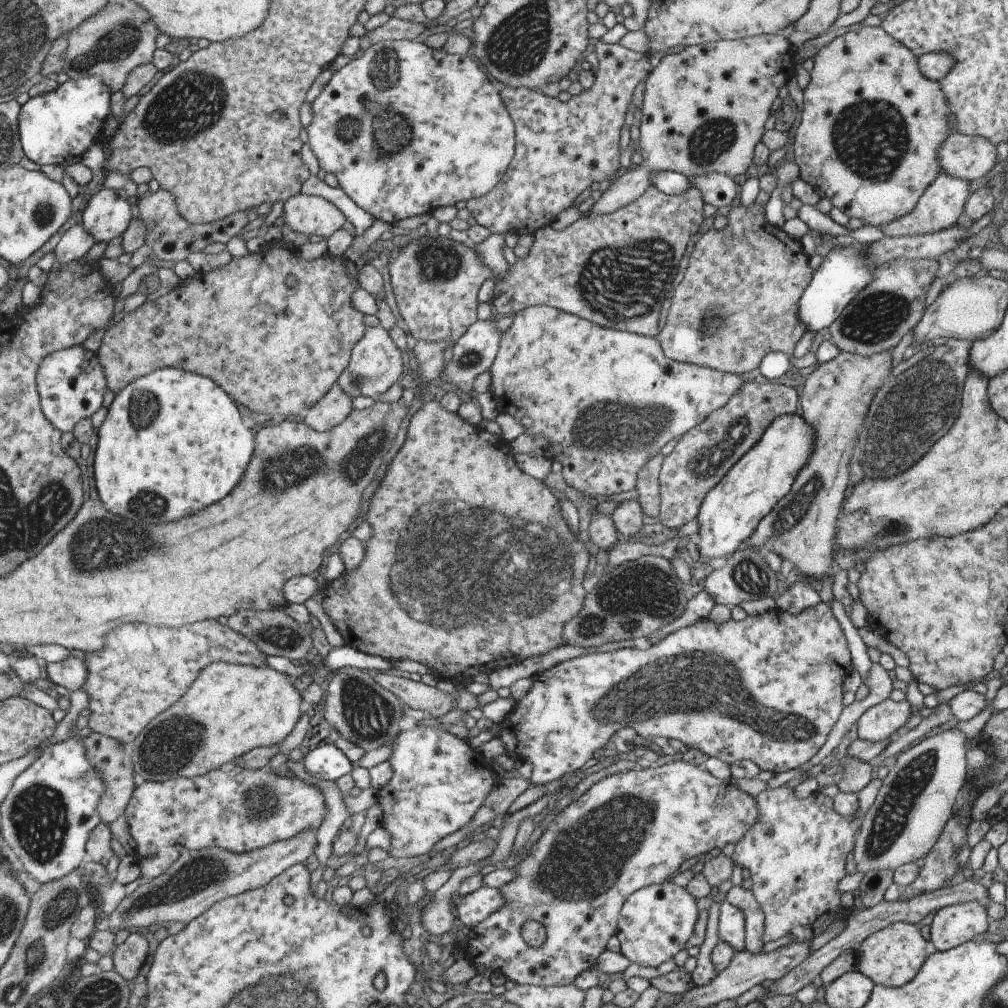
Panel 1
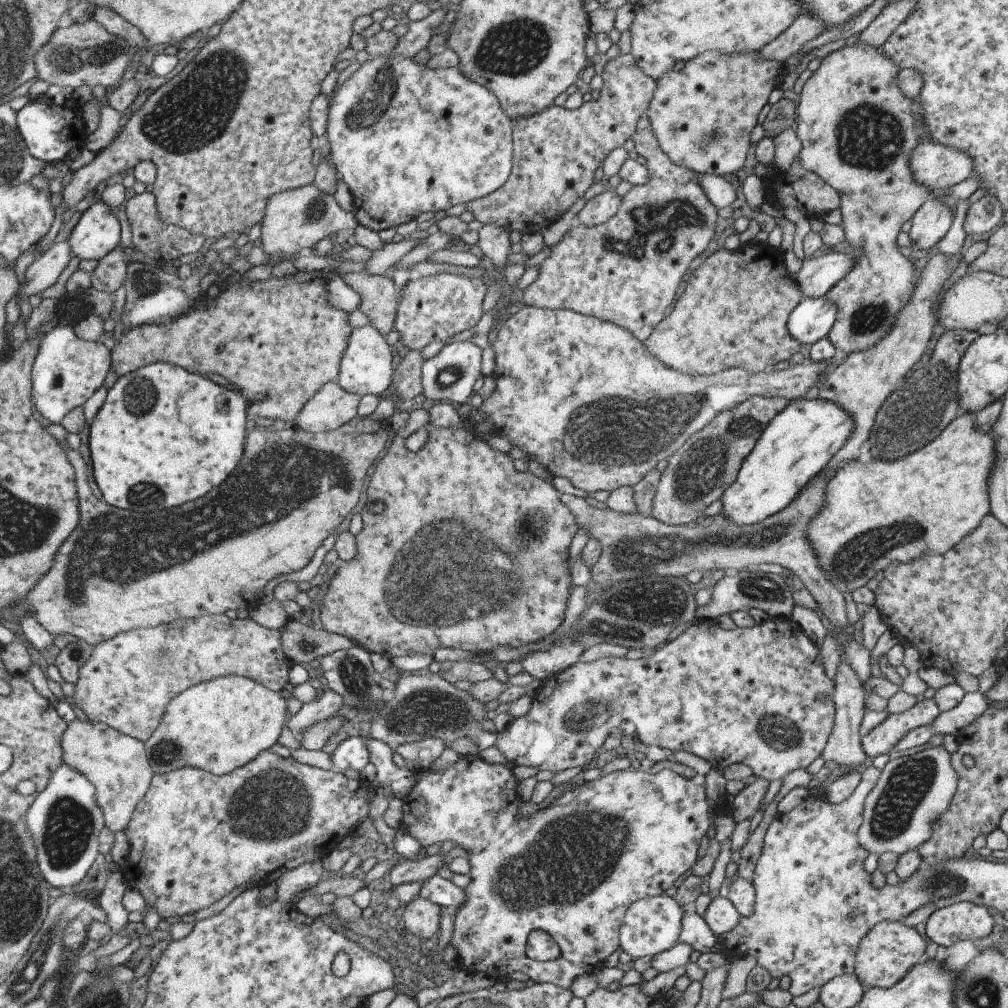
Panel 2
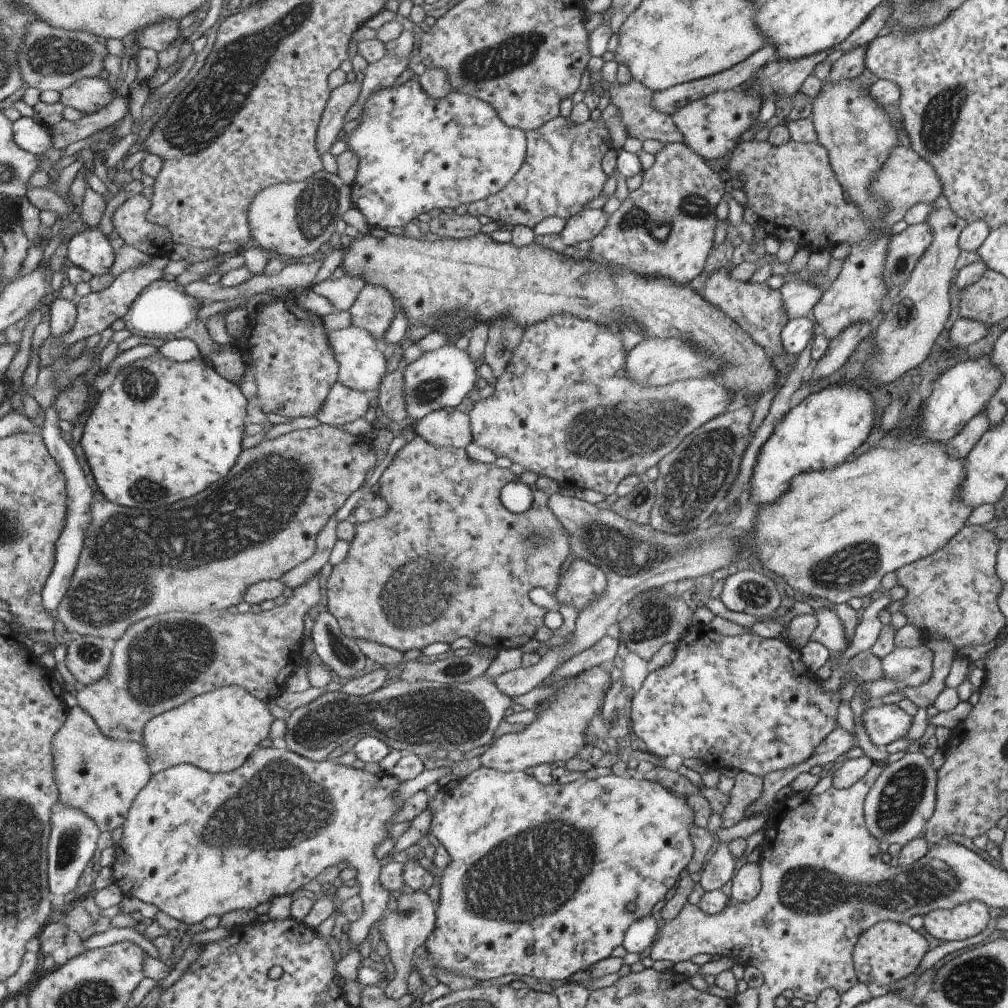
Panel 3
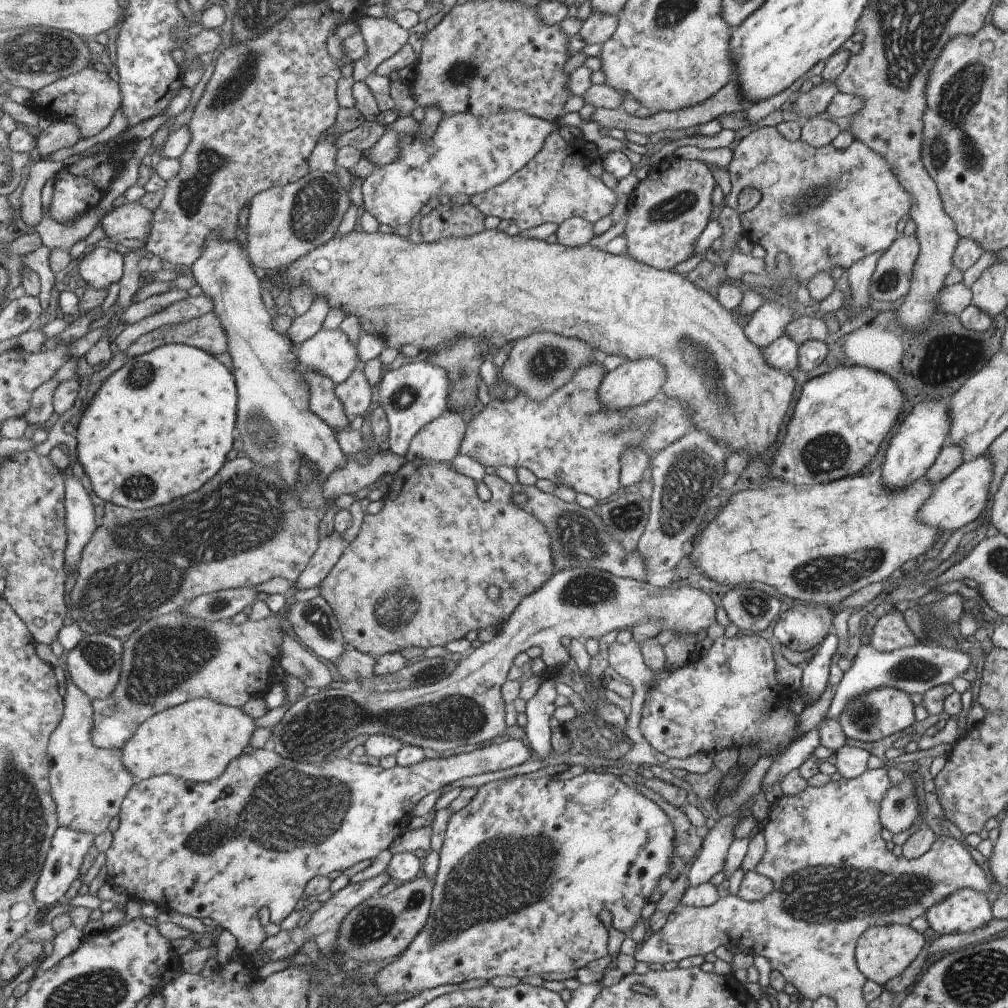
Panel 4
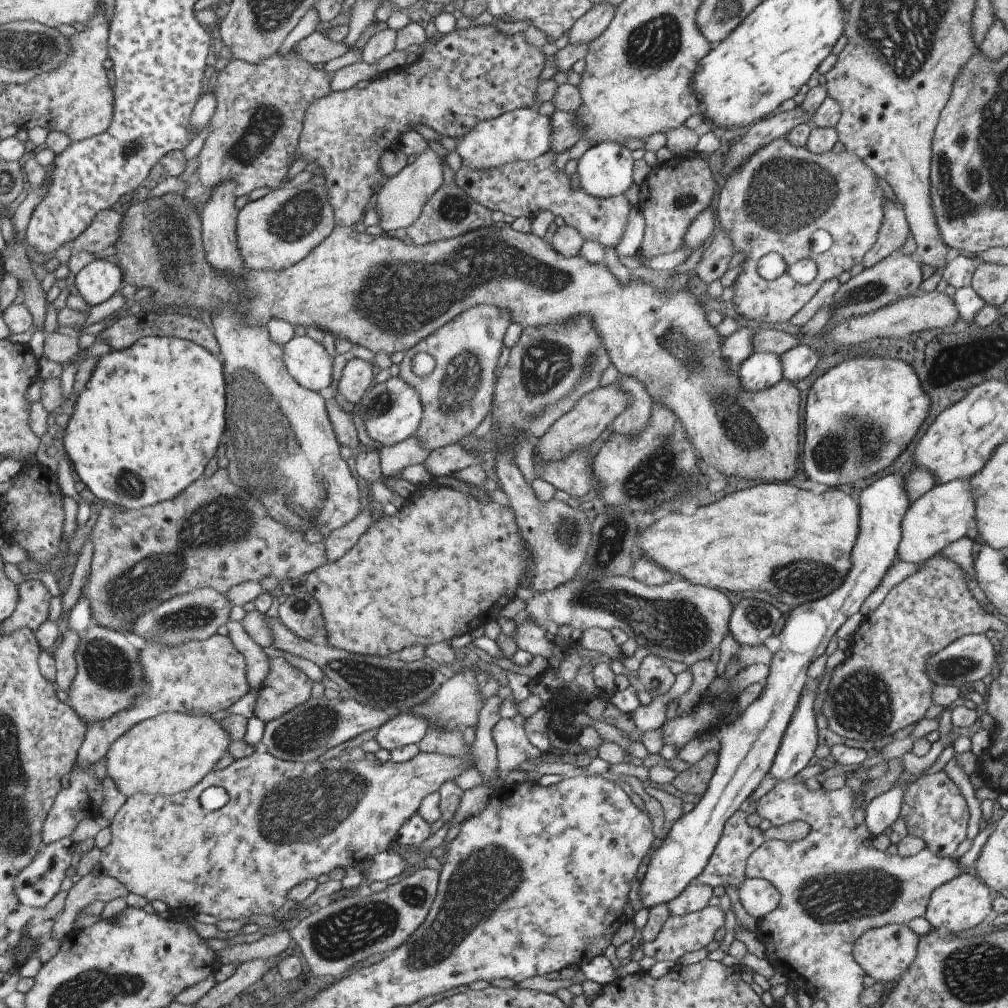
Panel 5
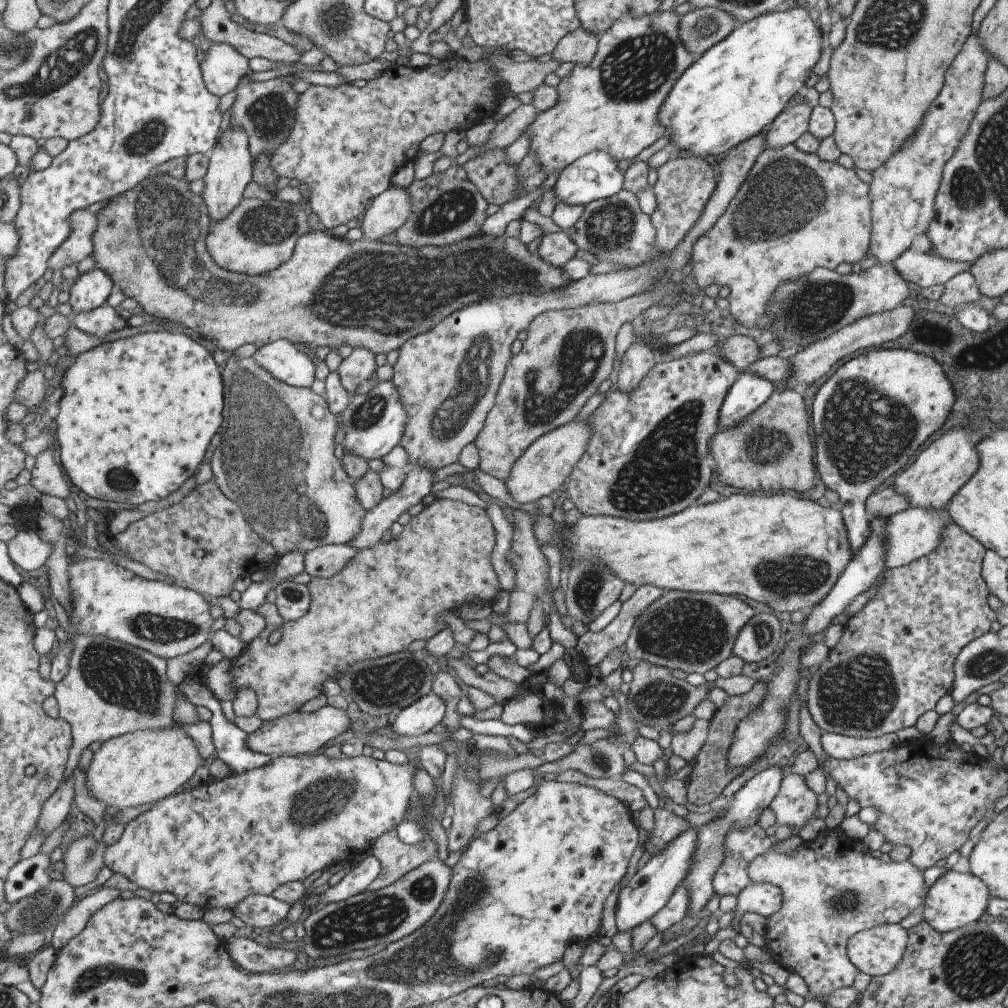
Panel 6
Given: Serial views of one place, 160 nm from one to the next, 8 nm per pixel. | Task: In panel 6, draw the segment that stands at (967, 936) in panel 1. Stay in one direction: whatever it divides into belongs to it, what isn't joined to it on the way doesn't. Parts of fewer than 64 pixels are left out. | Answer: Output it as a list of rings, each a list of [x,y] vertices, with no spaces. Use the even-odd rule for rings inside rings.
[[[948,870],[926,890],[919,914],[936,932],[945,933],[978,921],[986,911],[989,897],[985,884],[979,878],[970,873],[961,874],[961,872]]]

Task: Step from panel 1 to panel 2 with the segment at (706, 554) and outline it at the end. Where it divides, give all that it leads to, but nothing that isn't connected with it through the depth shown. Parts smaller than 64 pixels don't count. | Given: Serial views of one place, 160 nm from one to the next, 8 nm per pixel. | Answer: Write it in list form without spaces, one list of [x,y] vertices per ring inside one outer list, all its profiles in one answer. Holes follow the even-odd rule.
[[[795,397],[776,414],[761,433],[751,452],[743,459],[735,480],[721,497],[725,521],[752,525],[783,510],[803,486],[819,473],[852,434],[850,414],[819,397]]]

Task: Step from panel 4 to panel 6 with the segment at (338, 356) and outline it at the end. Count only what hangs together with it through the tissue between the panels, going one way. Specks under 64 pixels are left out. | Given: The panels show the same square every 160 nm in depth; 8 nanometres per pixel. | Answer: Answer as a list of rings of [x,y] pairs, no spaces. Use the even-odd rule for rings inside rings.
[[[278,339],[257,347],[252,360],[274,380],[291,387],[310,387],[314,381],[313,362],[287,340]]]

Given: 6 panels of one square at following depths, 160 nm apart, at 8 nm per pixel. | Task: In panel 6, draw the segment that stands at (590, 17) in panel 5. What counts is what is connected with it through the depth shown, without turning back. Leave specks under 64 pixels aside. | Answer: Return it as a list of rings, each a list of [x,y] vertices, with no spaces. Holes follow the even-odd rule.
[[[579,27],[557,42],[551,53],[552,60],[560,64],[571,62],[587,67],[595,55],[597,42],[597,35],[591,35]]]

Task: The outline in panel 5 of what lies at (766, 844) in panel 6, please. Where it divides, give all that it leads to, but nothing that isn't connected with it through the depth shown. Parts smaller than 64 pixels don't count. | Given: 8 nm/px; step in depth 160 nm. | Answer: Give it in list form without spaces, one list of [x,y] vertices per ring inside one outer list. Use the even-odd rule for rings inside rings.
[[[742,808],[737,809],[726,821],[722,828],[719,840],[714,846],[707,864],[703,870],[696,876],[699,885],[707,885],[711,888],[717,886],[738,886],[745,880],[744,866],[750,854],[763,842],[763,834],[759,829],[753,828],[747,824],[747,812]]]

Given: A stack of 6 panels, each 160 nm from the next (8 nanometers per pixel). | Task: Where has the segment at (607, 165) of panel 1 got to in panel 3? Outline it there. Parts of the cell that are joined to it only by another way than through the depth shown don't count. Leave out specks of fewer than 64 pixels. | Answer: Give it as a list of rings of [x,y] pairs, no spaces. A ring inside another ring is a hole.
[[[633,78],[625,85],[615,81],[608,90],[609,101],[619,109],[629,137],[641,142],[650,138],[664,143],[683,144],[683,137],[672,118],[650,105],[652,92]],[[559,115],[539,128],[524,131],[526,155],[519,170],[507,184],[487,198],[467,204],[471,216],[487,216],[495,222],[533,228],[549,216],[567,218],[583,210],[583,206],[597,198],[607,180],[599,167],[601,157],[610,148],[609,133],[602,120],[594,123],[572,123]]]

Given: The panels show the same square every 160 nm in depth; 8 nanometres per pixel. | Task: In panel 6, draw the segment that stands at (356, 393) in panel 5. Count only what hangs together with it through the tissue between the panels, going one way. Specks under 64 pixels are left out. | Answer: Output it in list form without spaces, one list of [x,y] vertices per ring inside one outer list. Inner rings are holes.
[[[362,347],[352,348],[351,353],[340,361],[337,370],[340,384],[349,397],[353,396],[361,383],[370,378],[376,368],[371,351]]]

